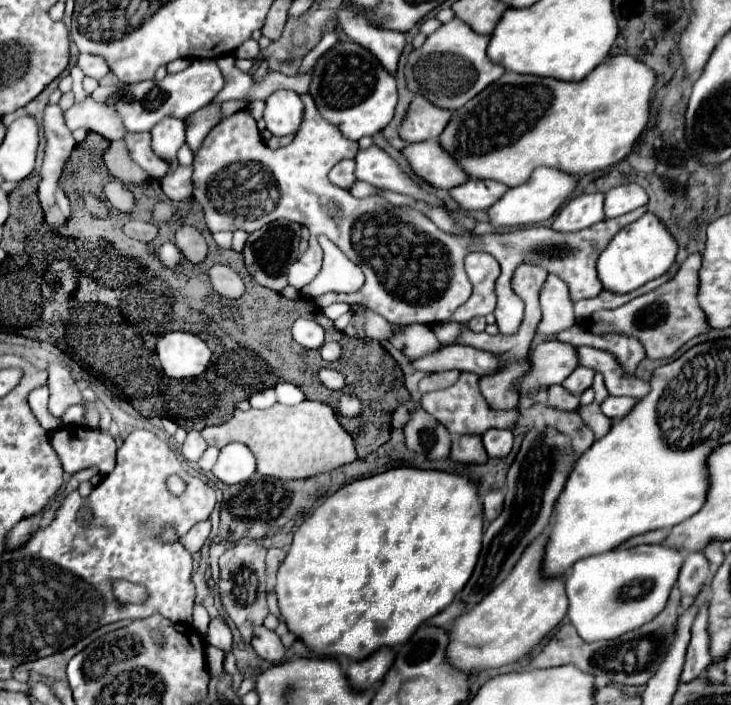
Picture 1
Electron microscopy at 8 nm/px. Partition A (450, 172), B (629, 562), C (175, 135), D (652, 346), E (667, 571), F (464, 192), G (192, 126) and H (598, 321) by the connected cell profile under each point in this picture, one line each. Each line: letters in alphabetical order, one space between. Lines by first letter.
A
B E
C
D H
F
G

